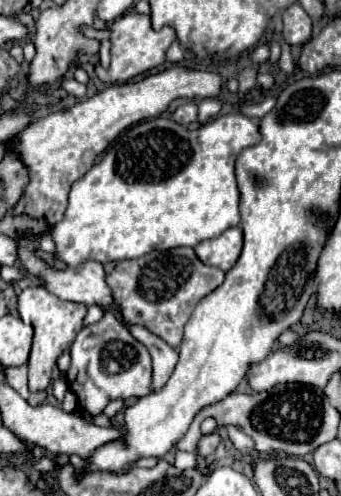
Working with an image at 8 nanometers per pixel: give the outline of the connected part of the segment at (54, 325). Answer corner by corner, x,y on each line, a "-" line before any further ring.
25,287
18,295
17,309
22,320
31,320
35,337
33,337
33,349
29,355
29,389
31,391
45,391
51,381
53,365
57,363
59,355
73,343
75,335
83,329
83,317
87,313
87,307
83,303
63,301
49,293
45,287

